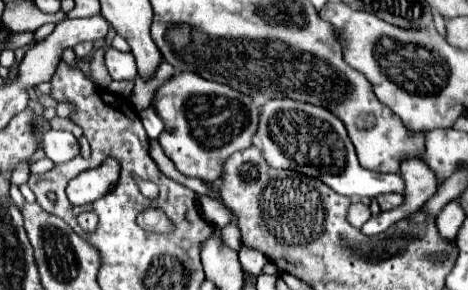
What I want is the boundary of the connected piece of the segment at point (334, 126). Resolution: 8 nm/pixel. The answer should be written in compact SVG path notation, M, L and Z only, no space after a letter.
M290 98L268 100L260 112L258 130L254 134L254 146L262 150L262 156L268 166L298 170L300 174L318 178L334 192L348 198L374 198L386 192L402 194L404 190L404 182L398 174L382 174L362 168L342 122L320 106L294 102Z

